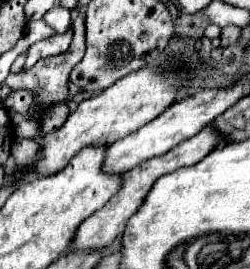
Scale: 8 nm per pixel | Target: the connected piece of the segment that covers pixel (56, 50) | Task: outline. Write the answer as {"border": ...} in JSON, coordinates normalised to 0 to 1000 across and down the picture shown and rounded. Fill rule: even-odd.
{"border":[[[268,115],[260,130],[220,130],[220,138],[204,138],[204,145],[180,145],[180,152],[156,152],[156,160],[140,160],[140,167],[124,167],[116,190],[108,190],[100,257],[124,257],[156,219],[260,197],[260,190],[276,182],[284,138],[292,138],[292,115]]]}

